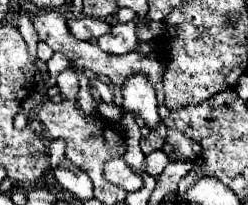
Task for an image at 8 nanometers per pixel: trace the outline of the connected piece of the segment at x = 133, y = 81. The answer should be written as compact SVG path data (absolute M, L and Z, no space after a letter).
M137 72L131 74L125 80L125 98L123 98L123 106L125 112L135 112L137 116L141 116L147 124L147 128L155 128L161 118L157 114L157 100L155 100L155 90L149 82L149 76Z

